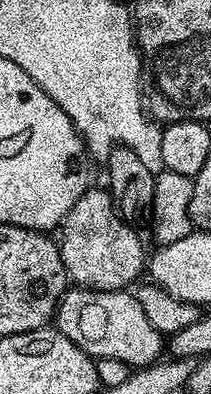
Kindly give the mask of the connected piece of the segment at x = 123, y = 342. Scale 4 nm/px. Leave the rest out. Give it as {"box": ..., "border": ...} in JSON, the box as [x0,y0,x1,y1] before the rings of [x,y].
{"box":[57,288,165,367],"border":[[[68,288],[59,298],[57,328],[92,359],[121,359],[126,365],[142,367],[158,362],[165,353],[164,334],[149,323],[141,303],[137,303],[131,291]]]}

